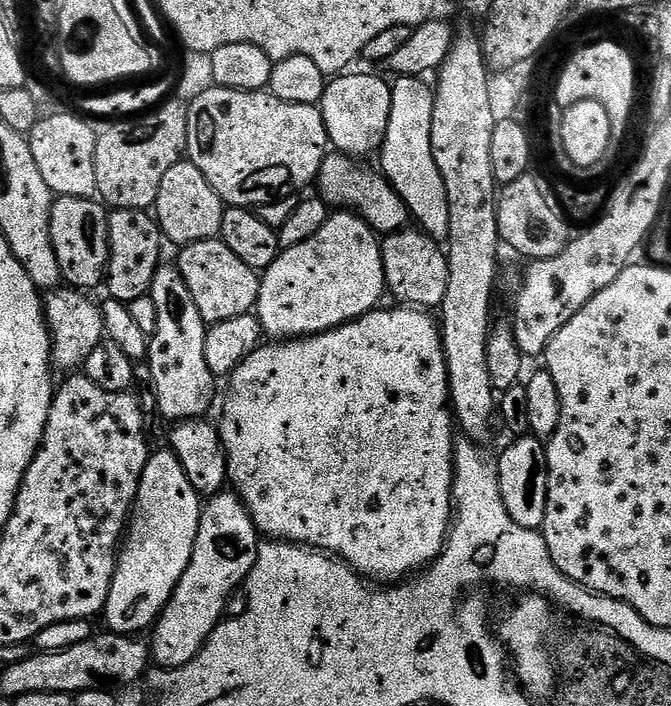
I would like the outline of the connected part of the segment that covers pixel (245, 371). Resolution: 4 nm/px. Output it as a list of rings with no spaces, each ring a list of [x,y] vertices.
[[[415,306],[384,307],[377,307],[365,316],[340,324],[328,332],[319,332],[317,336],[261,343],[227,377],[228,393],[224,396],[218,427],[228,459],[228,484],[248,508],[261,537],[287,540],[289,544],[303,544],[329,553],[352,565],[352,571],[361,577],[388,586],[427,569],[439,558],[444,541],[448,539],[454,515],[454,413],[448,399],[448,371],[437,317],[431,311]]]

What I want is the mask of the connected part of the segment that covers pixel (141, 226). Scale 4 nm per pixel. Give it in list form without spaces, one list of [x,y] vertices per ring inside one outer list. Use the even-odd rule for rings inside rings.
[[[118,208],[108,213],[108,270],[104,273],[103,287],[108,288],[107,295],[113,300],[121,300],[123,304],[132,304],[138,298],[149,295],[154,282],[154,274],[160,269],[166,241],[164,233],[160,231],[160,223],[155,215],[148,210],[126,210]]]

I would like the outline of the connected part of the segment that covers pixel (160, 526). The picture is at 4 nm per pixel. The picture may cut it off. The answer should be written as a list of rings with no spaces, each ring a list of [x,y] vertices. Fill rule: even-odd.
[[[170,450],[153,451],[142,470],[136,502],[130,513],[130,523],[118,548],[116,573],[102,613],[102,620],[108,623],[105,624],[107,631],[130,636],[140,634],[143,628],[148,630],[155,625],[156,619],[170,602],[182,574],[186,574],[186,566],[190,566],[194,542],[198,538],[201,511],[202,498],[196,493],[194,486],[190,486],[190,478],[186,478],[186,470],[182,470],[176,455]]]

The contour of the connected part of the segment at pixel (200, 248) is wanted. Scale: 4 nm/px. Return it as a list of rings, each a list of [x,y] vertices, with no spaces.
[[[223,239],[185,244],[179,252],[180,273],[182,278],[186,278],[190,298],[194,298],[194,306],[198,306],[198,314],[202,314],[205,324],[221,324],[226,322],[226,318],[247,316],[255,309],[260,293],[261,273],[246,266],[246,262],[242,262],[242,258],[238,258],[238,254],[234,254],[234,250],[230,250]]]

